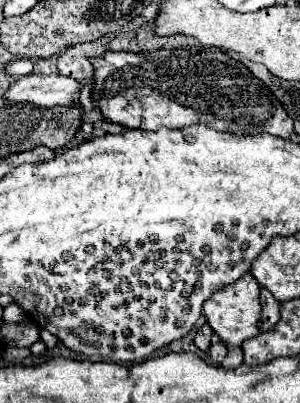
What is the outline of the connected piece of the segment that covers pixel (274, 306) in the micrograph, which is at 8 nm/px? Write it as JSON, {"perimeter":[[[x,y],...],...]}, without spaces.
{"perimeter":[[[261,287],[261,305],[263,305],[261,331],[267,331],[267,329],[271,329],[279,321],[279,307],[281,307],[281,303],[265,287]]]}

